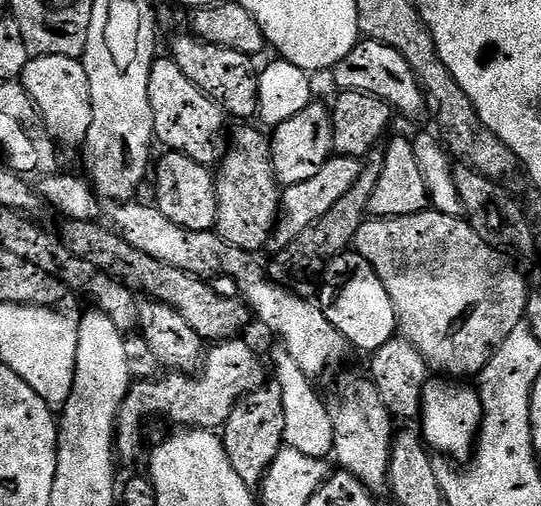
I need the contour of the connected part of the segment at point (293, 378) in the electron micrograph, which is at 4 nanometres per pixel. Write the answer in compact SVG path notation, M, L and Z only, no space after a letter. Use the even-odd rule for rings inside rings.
M278 343L275 346L272 377L282 392L282 402L284 403L284 431L282 435L285 444L291 449L301 451L304 455L312 455L313 457L321 457L323 459L329 458L334 452L334 432L332 431L330 412L326 409L326 401L324 397L321 397L314 390L315 382L311 377L304 375L304 371L300 371L300 367L296 364L296 359L292 359L292 355L287 351L285 344Z

